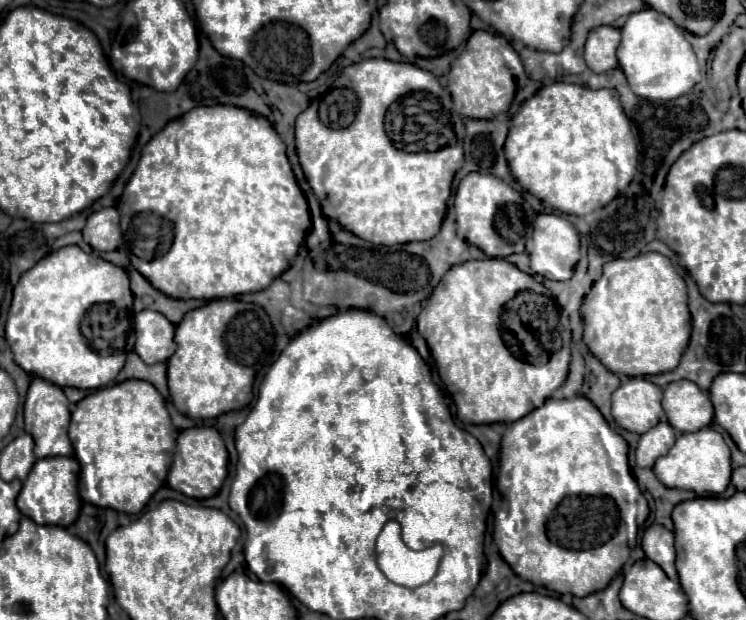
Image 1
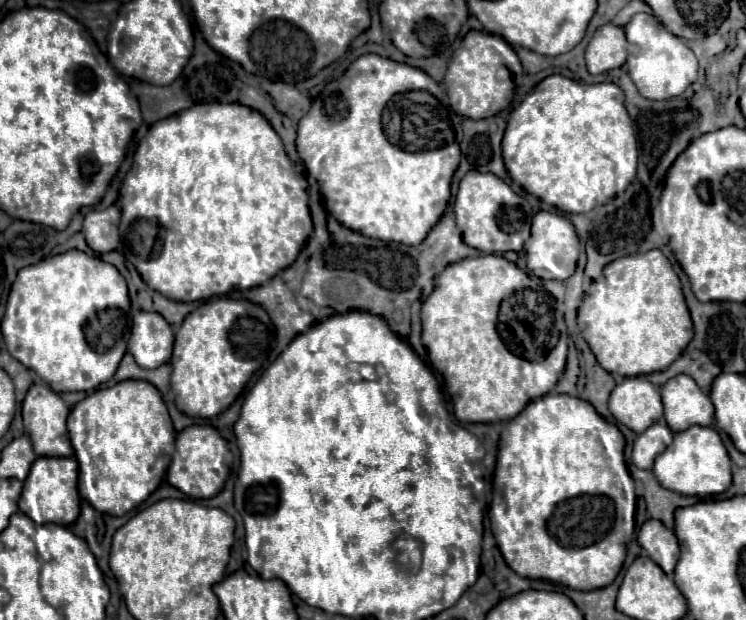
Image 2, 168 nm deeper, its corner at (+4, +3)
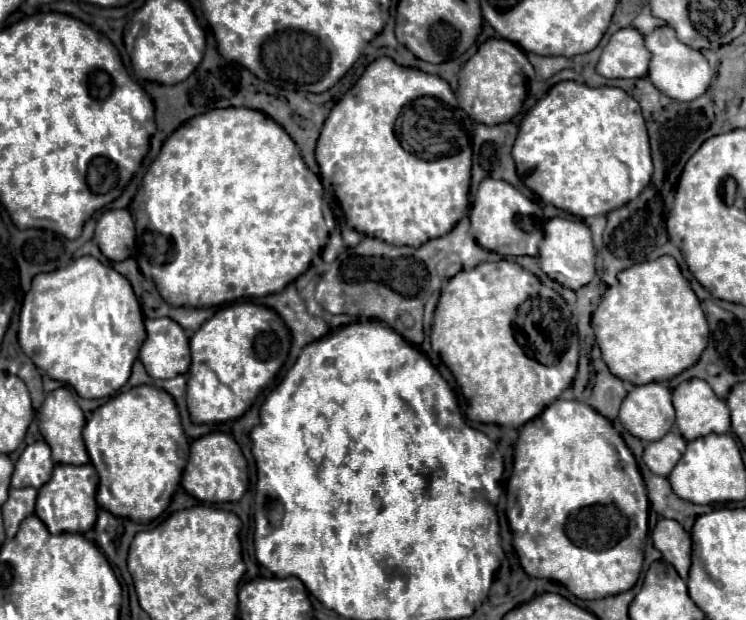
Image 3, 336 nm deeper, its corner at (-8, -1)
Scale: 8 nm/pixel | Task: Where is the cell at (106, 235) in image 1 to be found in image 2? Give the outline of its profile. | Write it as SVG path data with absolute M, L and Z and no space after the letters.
M116 205L86 213L82 233L94 253L108 253L118 247L120 243L118 223L120 223L120 209Z

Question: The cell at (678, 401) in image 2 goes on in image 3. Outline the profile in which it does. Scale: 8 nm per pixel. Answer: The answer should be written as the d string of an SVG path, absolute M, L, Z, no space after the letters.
M682 381L674 393L676 429L686 441L704 437L708 433L728 433L730 413L726 403L716 397L706 381Z

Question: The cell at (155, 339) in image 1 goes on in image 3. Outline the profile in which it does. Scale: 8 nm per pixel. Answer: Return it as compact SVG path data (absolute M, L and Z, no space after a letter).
M146 319L146 341L140 349L140 361L150 377L170 379L184 375L190 367L188 337L172 319Z

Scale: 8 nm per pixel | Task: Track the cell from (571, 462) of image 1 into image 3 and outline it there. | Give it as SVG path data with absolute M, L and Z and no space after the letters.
M556 399L536 419L528 421L520 429L520 435L518 435L516 447L514 447L514 465L508 483L507 504L517 504L508 507L507 517L512 532L514 549L518 553L520 565L524 567L524 571L528 575L532 575L532 577L544 577L544 579L554 579L554 581L566 585L568 591L572 595L580 597L580 599L604 599L608 595L618 595L618 593L624 593L624 591L632 589L634 583L638 581L640 571L642 571L642 561L644 561L642 541L649 534L648 514L650 506L647 491L632 452L612 422L606 419L606 417L602 417L596 409L592 409L592 407L584 405L584 403L578 403L578 401Z

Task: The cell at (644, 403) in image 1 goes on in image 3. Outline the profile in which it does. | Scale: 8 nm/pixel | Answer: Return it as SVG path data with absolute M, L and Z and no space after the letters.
M666 383L634 387L620 405L620 423L642 441L658 441L674 429L672 395Z

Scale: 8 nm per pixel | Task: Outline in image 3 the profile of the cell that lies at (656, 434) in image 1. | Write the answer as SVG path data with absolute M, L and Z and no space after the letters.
M670 431L662 439L646 445L642 461L646 463L646 467L652 473L666 477L666 475L670 475L674 465L680 461L684 449L686 449L684 437L680 437L680 433L676 433L676 431Z

